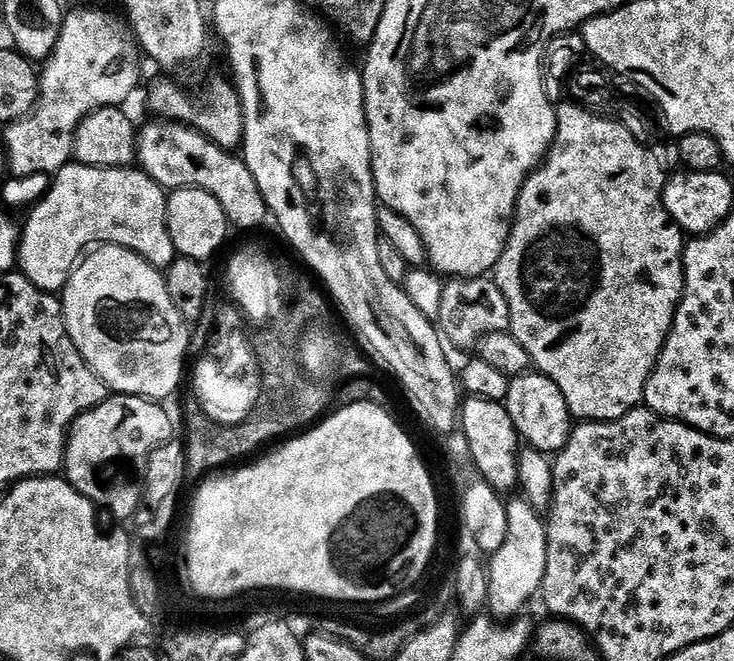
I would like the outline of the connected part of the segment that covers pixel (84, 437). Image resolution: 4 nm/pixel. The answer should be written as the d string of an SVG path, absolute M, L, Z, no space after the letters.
M114 394L96 408L80 415L69 428L68 443L65 445L63 471L68 483L75 486L84 497L97 507L103 508L103 506L106 506L116 517L122 520L133 519L141 502L143 487L137 481L136 483L118 482L115 485L110 484L103 487L96 476L96 468L122 458L132 461L134 465L140 466L140 468L145 467L148 456L153 449L159 448L168 440L173 439L176 434L174 424L163 408L163 405L160 405L157 401L151 401L147 397Z

